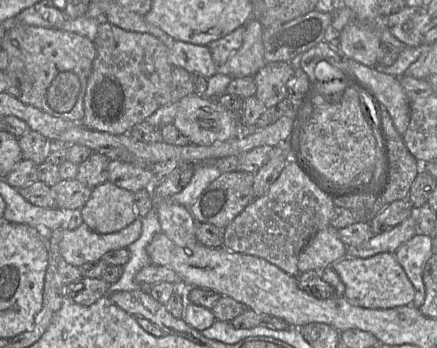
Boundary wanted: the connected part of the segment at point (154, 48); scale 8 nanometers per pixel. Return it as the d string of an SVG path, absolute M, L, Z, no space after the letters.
M102 19L93 43L96 57L87 81L84 117L77 124L114 135L128 134L133 126L146 121L161 106L171 103L173 66L169 61L168 48L158 38L149 33L123 30Z

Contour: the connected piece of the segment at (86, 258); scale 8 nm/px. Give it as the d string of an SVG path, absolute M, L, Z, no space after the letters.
M141 218L118 232L107 234L97 233L83 222L75 230L64 229L59 244L60 254L65 262L80 267L100 260L109 251L127 248L140 237L141 232Z

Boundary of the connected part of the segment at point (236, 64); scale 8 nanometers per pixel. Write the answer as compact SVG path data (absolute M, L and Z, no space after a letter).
M256 17L245 24L245 36L242 46L232 54L218 72L233 78L254 77L267 63L264 59L264 27Z

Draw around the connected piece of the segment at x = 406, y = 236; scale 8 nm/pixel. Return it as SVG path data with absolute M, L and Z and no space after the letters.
M414 215L383 233L374 235L369 241L356 248L348 248L346 257L369 258L378 253L394 253L402 244L417 234Z

